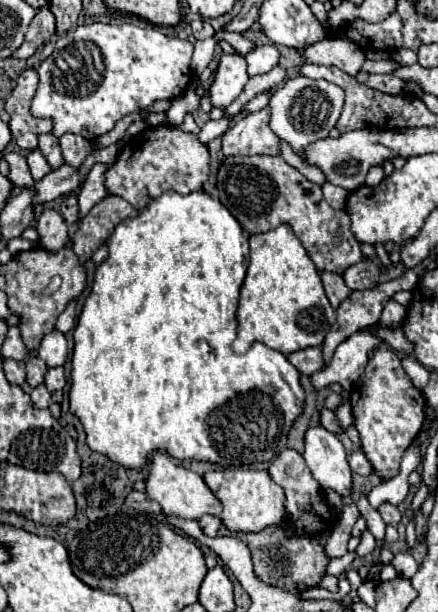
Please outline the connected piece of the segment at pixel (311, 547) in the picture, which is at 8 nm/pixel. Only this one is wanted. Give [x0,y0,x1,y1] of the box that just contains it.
[199,516,329,594]

